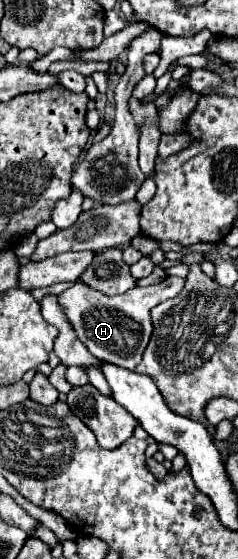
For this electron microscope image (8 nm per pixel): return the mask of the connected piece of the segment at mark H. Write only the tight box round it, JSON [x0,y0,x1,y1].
[58,276,184,370]

